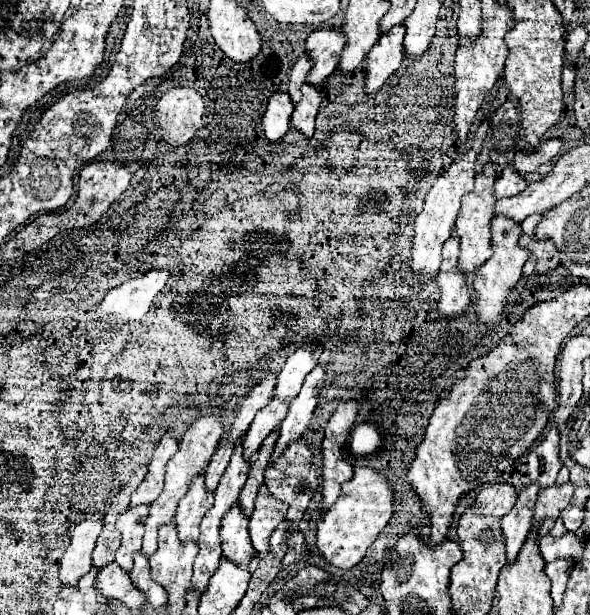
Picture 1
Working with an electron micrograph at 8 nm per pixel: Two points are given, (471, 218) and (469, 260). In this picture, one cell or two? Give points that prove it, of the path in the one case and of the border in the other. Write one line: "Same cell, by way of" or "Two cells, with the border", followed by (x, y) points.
Same cell, by way of (465, 239)

